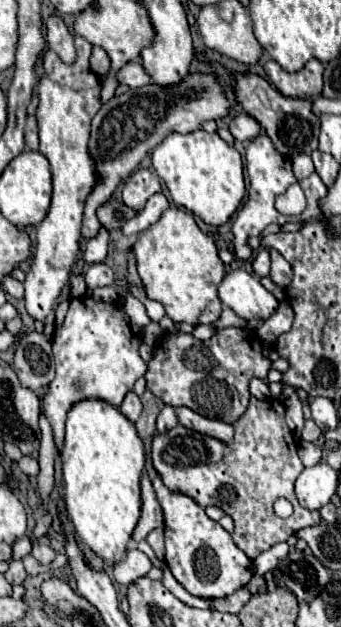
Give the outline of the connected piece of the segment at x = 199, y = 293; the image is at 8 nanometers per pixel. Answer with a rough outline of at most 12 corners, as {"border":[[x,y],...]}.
{"border":[[178,207],[130,245],[148,299],[174,323],[214,323],[226,275]]}

